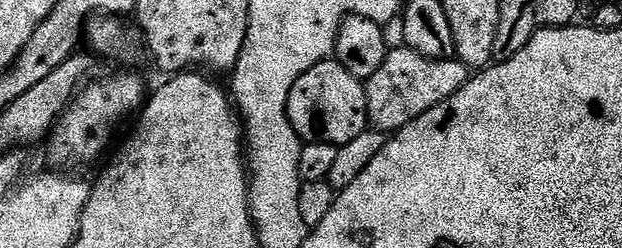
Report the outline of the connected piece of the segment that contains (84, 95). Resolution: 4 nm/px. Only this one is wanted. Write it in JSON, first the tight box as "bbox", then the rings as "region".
{"bbox":[50,77,145,165],"region":[[[103,77],[92,80],[68,105],[55,122],[50,134],[51,153],[59,165],[79,165],[83,160],[95,161],[107,149],[115,128],[127,116],[138,114],[145,104],[143,81],[139,77]]]}

